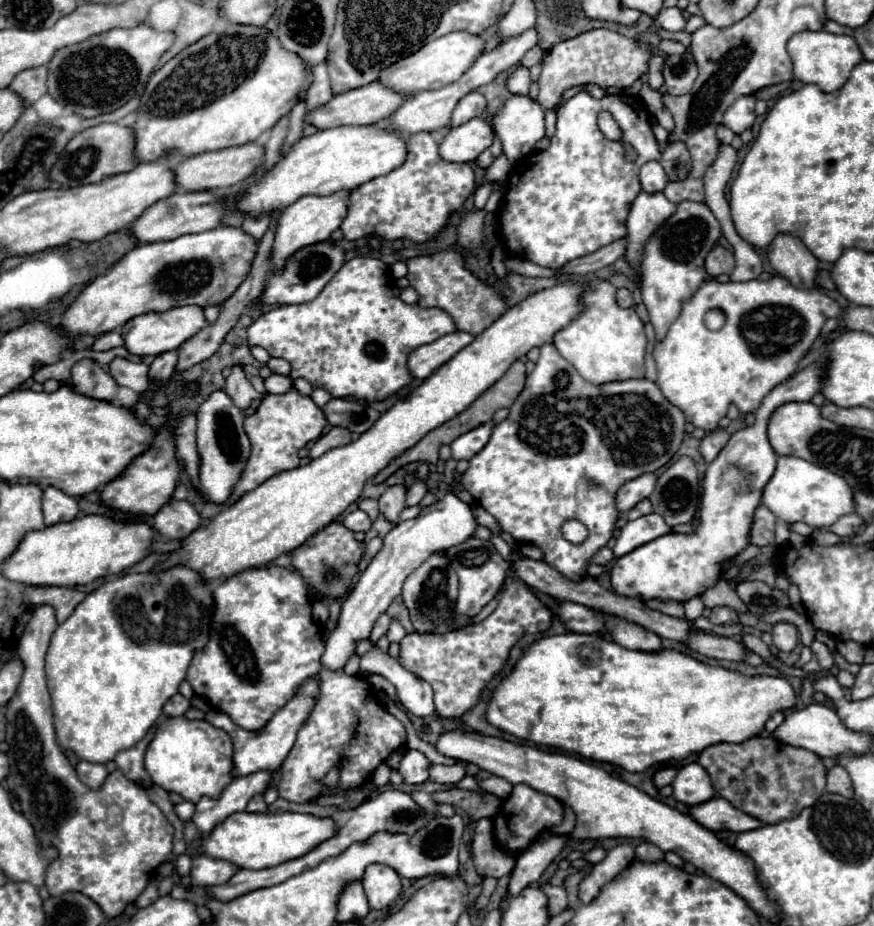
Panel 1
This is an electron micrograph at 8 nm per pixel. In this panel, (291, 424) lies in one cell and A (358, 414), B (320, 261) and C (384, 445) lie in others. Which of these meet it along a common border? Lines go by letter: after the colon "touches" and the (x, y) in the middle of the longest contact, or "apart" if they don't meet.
A: touches (325, 417)
B: apart
C: touches (259, 485)

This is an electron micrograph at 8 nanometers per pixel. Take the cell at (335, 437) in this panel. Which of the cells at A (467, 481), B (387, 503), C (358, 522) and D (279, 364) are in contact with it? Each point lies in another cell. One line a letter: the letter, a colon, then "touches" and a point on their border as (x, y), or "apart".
A: apart
B: apart
C: apart
D: apart

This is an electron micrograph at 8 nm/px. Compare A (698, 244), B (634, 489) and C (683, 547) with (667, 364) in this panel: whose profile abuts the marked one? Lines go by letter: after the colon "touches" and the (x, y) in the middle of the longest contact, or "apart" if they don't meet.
A: touches (679, 311)
B: apart
C: touches (773, 388)

